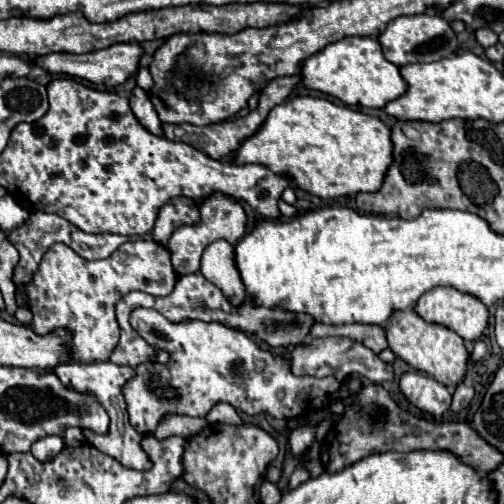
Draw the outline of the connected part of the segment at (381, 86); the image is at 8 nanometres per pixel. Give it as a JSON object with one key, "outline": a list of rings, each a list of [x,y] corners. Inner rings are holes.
{"outline":[[[349,36],[335,44],[329,44],[319,54],[303,62],[301,80],[307,88],[331,94],[343,104],[359,104],[365,108],[383,108],[387,102],[397,100],[407,92],[407,82],[403,80],[399,66],[383,56],[377,38]]]}

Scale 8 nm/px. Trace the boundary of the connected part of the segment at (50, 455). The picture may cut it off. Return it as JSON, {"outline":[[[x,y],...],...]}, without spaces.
{"outline":[[[47,436],[47,440],[37,440],[31,446],[31,454],[39,460],[39,462],[47,462],[53,460],[61,450],[63,450],[65,442],[59,436]]]}

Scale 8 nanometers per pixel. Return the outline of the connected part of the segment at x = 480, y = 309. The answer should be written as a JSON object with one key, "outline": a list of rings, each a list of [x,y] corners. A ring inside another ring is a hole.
{"outline":[[[437,286],[425,292],[419,298],[415,312],[429,322],[455,330],[463,340],[481,338],[483,330],[489,326],[487,306],[477,296],[455,288]]]}

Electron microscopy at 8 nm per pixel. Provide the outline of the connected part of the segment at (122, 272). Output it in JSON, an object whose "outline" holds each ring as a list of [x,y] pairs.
{"outline":[[[133,240],[133,242],[119,246],[109,258],[95,260],[95,262],[81,258],[77,252],[73,252],[65,244],[53,244],[45,252],[45,256],[39,264],[39,270],[33,274],[31,282],[19,284],[17,288],[27,298],[27,306],[33,314],[31,328],[35,328],[35,332],[51,332],[51,328],[67,328],[67,330],[75,332],[73,356],[77,360],[105,362],[107,356],[111,354],[111,350],[115,348],[115,344],[119,342],[119,326],[115,320],[117,300],[121,300],[131,290],[141,290],[141,292],[147,292],[151,296],[169,296],[173,292],[175,284],[177,284],[177,274],[175,274],[175,268],[171,264],[171,252],[155,240]]]}

